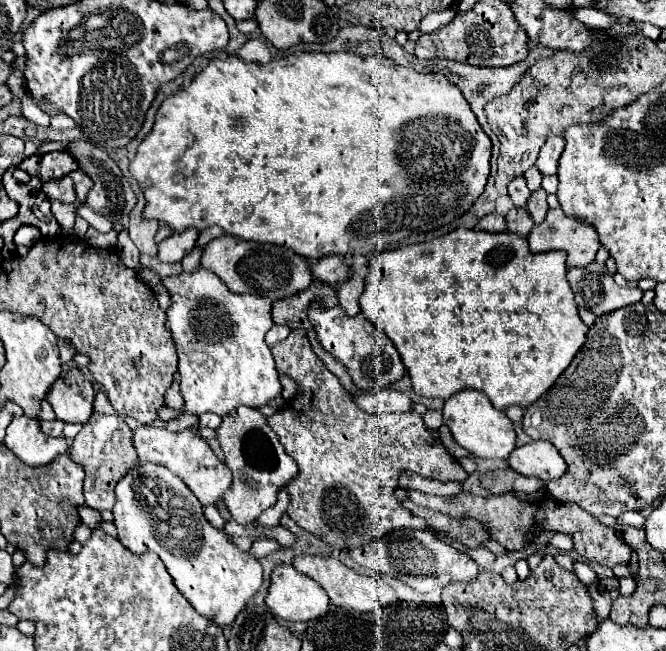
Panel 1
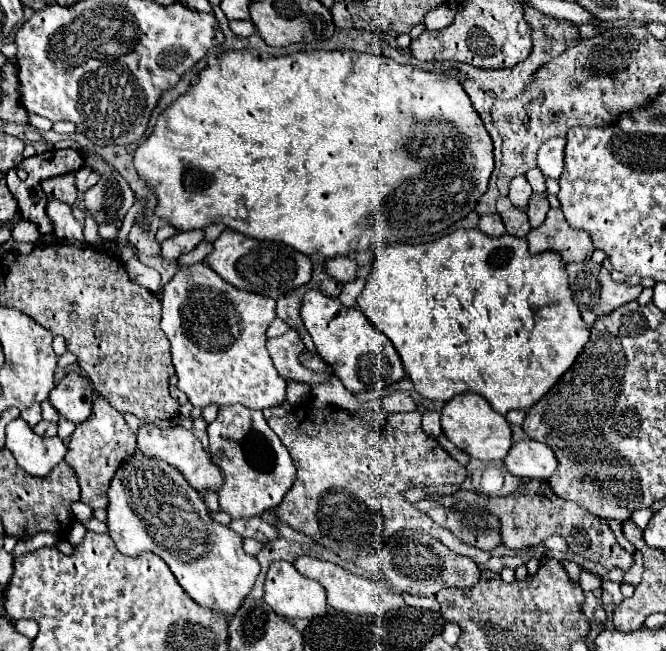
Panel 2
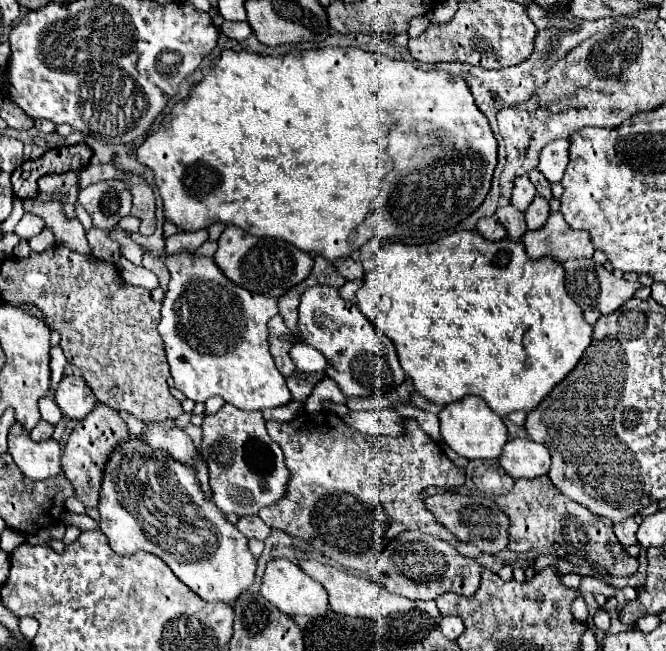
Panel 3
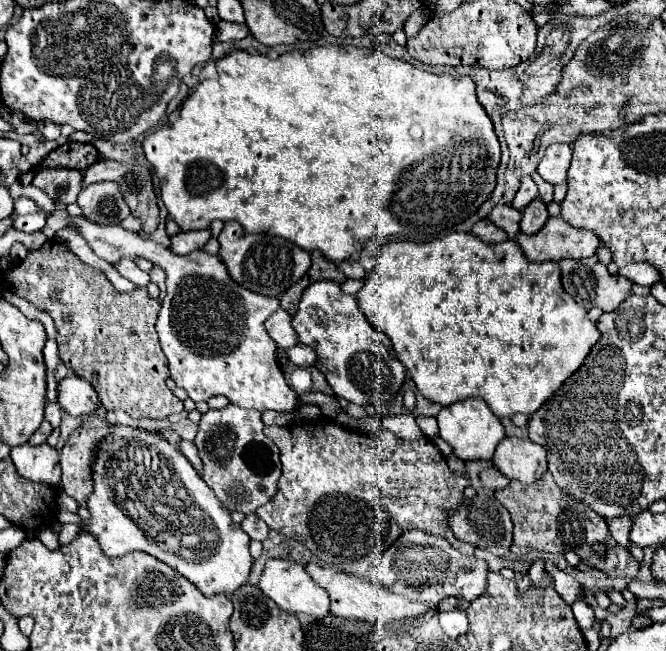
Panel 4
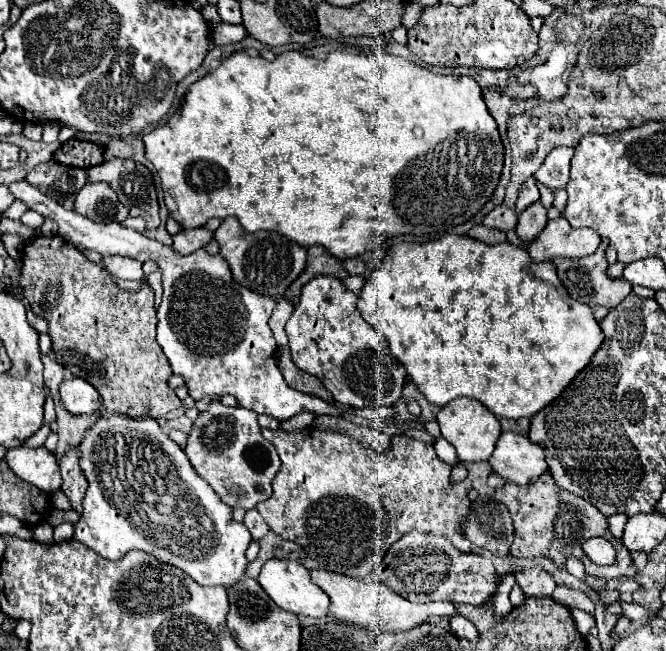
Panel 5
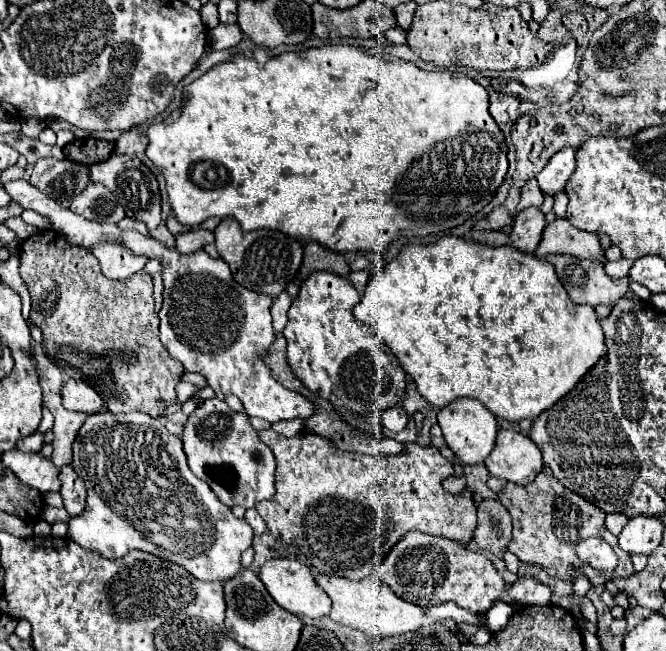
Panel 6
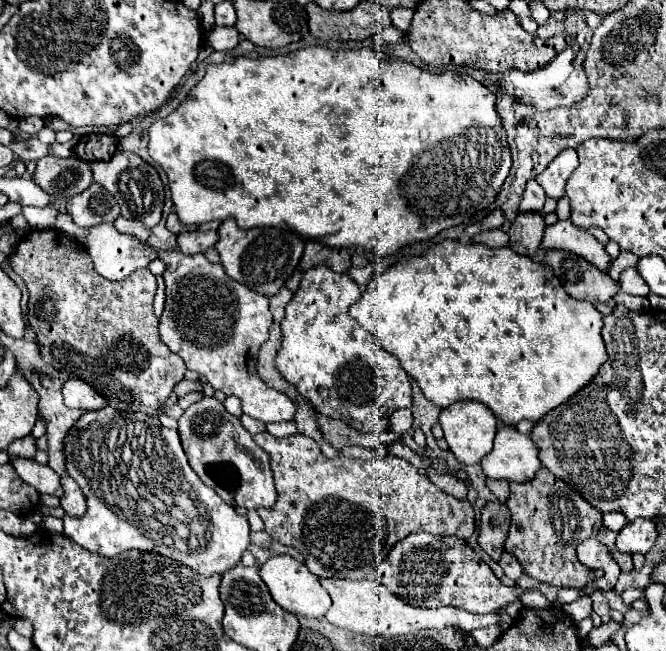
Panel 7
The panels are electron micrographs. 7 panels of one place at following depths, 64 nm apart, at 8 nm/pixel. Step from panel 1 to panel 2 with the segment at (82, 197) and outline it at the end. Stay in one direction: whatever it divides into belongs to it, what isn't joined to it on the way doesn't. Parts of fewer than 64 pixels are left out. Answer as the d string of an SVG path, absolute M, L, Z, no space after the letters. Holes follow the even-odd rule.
M82 166L78 172L74 172L74 176L76 176L78 192L86 192L90 186L96 184L96 174L92 174L90 168L86 168L86 166Z

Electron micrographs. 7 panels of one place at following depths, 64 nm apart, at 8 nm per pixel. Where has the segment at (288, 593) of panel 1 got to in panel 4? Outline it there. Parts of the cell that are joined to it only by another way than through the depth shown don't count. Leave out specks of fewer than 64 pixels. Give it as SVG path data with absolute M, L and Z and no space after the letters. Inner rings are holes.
M268 560L262 578L260 578L260 590L278 604L278 608L282 608L284 612L290 614L310 614L314 618L324 618L330 612L330 600L324 588L316 586L314 580L308 576L308 572L292 562L292 560Z

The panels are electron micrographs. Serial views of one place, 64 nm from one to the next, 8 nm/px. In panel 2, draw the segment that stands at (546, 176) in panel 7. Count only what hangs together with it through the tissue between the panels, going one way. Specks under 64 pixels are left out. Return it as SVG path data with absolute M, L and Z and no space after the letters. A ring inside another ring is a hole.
M552 138L540 146L538 168L544 172L544 176L560 178L564 164L564 146L566 146L566 138Z

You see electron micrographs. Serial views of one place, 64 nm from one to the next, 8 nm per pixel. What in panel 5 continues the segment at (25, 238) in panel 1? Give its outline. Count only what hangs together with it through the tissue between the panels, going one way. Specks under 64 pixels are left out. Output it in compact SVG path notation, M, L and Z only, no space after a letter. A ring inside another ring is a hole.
M28 210L22 218L20 218L20 222L24 224L24 226L28 226L28 228L32 228L32 230L38 230L42 224L44 224L44 218L38 214L38 212L34 212L34 210Z

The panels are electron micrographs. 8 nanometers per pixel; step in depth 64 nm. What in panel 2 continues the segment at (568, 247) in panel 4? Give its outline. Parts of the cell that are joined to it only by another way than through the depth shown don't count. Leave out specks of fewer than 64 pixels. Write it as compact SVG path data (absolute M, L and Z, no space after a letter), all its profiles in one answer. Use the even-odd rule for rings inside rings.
M560 208L550 210L544 224L538 228L532 228L526 236L530 252L540 254L546 250L560 252L562 260L568 262L586 262L592 258L594 244L590 240L590 234L584 230L574 230Z

